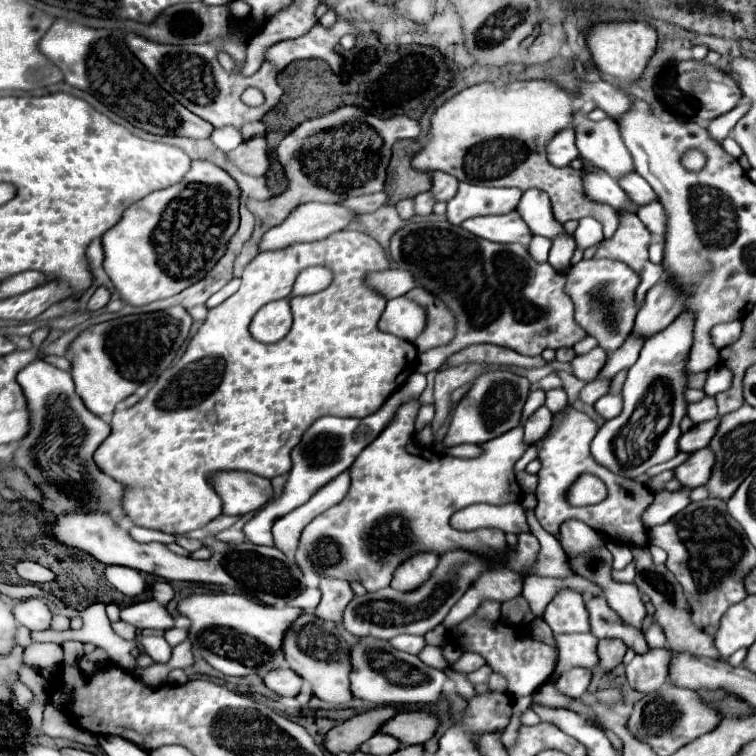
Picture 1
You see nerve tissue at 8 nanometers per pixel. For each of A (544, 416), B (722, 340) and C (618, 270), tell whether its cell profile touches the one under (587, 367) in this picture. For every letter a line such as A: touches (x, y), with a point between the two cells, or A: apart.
A: apart
B: apart
C: touches (603, 348)

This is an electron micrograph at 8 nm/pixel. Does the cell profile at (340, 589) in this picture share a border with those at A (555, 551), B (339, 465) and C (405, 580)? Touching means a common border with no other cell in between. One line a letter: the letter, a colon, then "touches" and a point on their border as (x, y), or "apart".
A: apart
B: apart
C: apart

